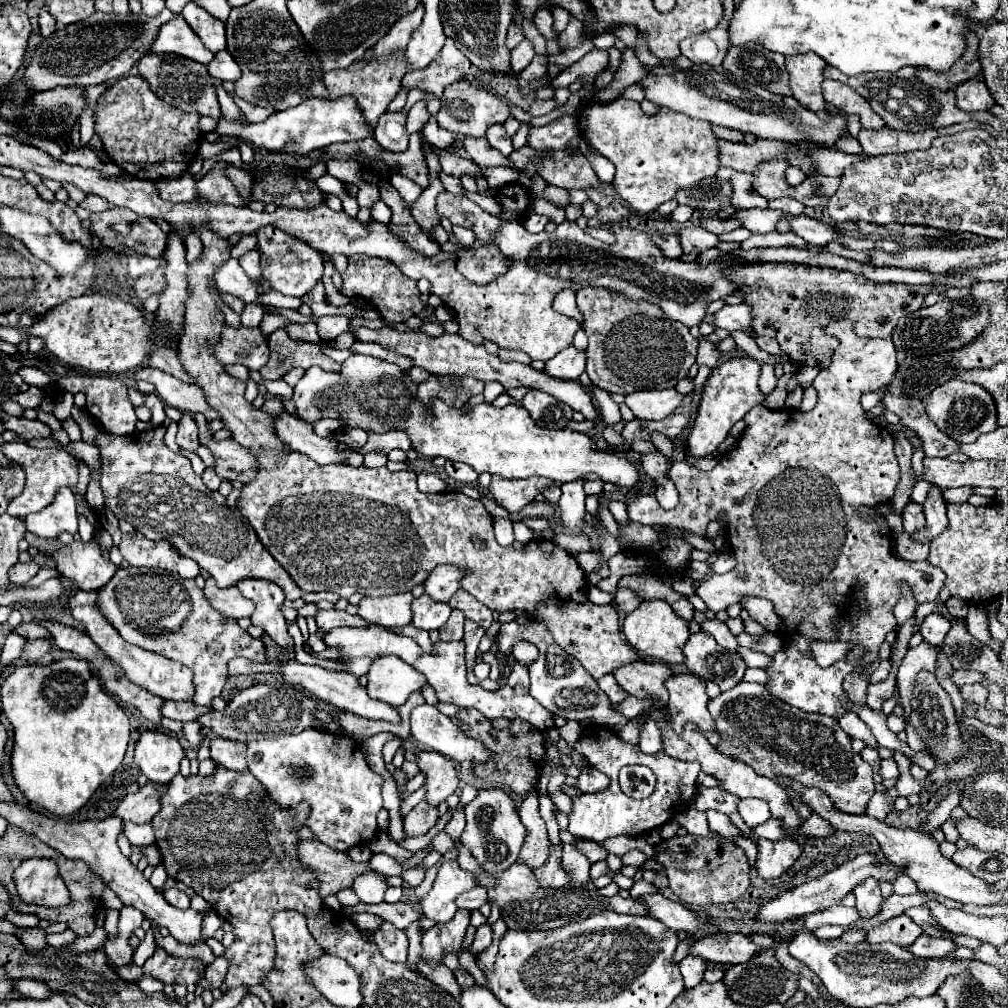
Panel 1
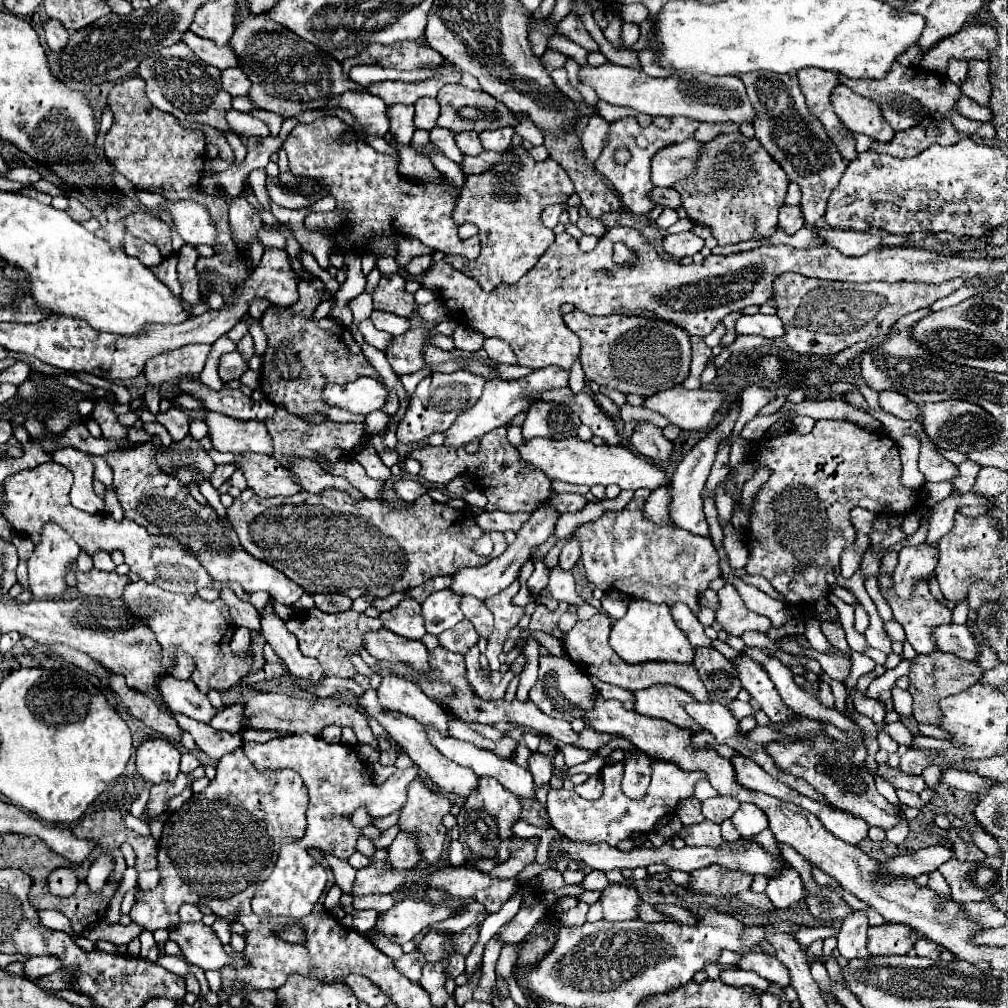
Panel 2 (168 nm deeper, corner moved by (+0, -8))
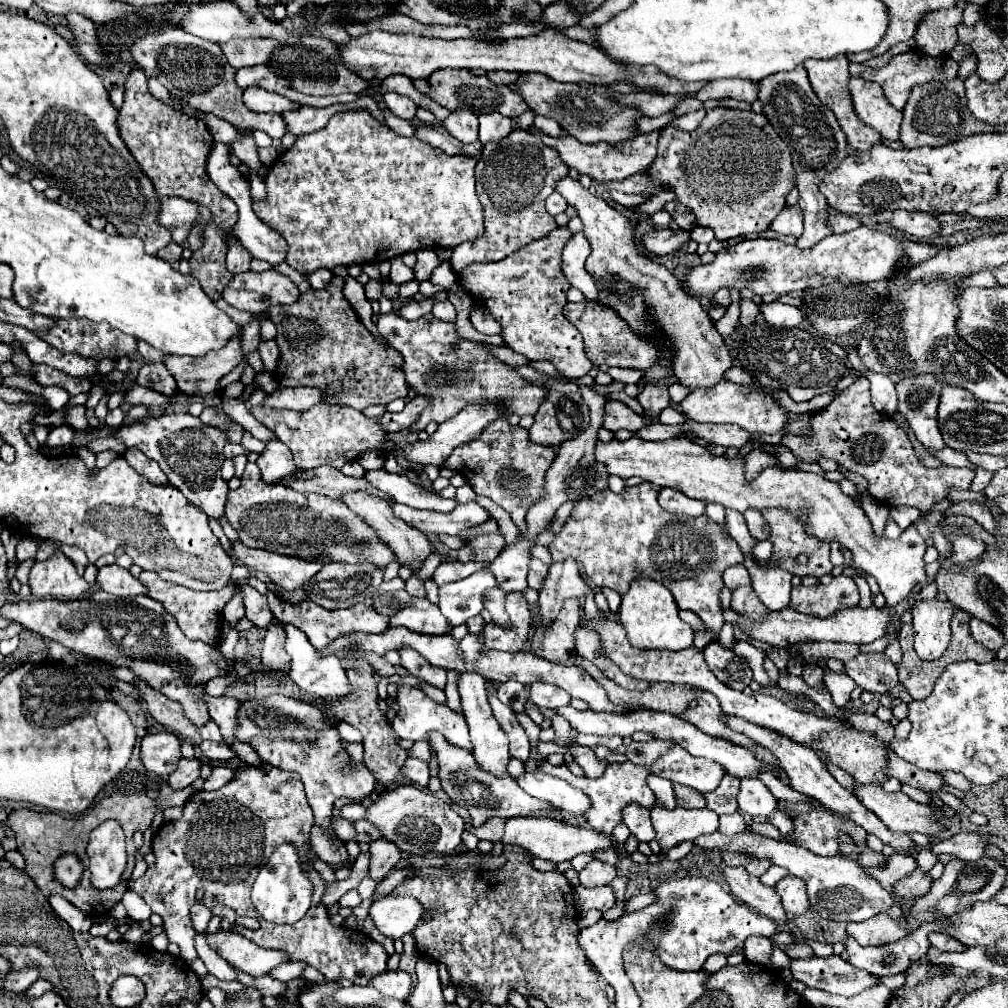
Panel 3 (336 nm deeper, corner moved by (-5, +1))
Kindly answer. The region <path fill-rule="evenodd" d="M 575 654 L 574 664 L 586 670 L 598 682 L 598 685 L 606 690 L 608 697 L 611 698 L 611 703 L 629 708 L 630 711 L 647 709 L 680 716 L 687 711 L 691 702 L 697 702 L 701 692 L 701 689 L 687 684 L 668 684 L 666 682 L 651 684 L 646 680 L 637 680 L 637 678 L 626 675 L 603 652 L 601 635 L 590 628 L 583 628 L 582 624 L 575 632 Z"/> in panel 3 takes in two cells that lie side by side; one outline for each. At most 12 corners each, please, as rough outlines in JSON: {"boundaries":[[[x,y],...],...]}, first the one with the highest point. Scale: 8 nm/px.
{"boundaries":[[[582,624],[575,654],[592,661],[615,684],[645,690],[650,682],[626,675],[603,652],[601,635]],[[576,655],[606,690],[613,705],[680,716],[701,689],[666,682],[629,690],[607,679]]]}

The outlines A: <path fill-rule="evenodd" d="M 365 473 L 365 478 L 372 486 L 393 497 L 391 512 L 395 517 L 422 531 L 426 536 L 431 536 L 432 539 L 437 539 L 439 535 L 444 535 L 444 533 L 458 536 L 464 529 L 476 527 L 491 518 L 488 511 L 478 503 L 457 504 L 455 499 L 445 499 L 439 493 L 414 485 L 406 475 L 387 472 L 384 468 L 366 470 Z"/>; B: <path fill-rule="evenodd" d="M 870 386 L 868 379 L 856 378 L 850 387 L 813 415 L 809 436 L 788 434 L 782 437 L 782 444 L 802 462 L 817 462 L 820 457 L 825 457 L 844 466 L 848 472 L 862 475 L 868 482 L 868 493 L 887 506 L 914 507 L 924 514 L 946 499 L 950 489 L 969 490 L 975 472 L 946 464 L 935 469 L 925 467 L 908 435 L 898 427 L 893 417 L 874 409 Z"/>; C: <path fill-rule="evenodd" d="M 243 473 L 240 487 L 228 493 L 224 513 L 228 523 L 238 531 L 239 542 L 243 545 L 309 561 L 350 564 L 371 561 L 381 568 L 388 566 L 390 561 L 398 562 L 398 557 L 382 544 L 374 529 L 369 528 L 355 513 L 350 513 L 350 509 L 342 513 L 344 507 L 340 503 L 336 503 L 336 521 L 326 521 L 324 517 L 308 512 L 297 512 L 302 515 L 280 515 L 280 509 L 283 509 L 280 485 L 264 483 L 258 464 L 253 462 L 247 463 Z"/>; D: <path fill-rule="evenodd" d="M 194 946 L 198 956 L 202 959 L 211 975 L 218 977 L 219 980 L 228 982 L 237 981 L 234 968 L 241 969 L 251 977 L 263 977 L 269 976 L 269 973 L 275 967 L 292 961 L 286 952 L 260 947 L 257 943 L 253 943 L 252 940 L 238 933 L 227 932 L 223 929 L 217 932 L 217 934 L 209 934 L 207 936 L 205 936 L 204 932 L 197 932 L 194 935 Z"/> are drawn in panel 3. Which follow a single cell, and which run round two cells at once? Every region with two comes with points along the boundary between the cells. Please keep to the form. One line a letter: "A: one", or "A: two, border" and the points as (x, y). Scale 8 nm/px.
A: two, border (393, 502), (400, 502), (414, 508), (442, 512), (450, 512), (456, 503)
B: one
C: one
D: two, border (206, 936), (205, 939), (208, 944), (233, 968)

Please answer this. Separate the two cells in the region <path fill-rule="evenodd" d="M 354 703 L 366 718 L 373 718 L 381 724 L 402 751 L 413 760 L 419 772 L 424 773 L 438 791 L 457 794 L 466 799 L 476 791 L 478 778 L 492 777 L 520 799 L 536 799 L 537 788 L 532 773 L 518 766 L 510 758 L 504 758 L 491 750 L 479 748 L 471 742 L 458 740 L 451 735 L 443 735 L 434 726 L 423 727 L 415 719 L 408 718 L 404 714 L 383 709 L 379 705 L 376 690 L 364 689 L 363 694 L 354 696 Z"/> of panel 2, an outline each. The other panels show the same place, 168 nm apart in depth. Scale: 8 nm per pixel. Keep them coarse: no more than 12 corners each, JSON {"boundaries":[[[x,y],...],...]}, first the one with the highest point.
{"boundaries":[[[364,689],[354,703],[387,731],[419,772],[444,793],[469,797],[473,770],[443,756],[413,718]],[[425,726],[429,742],[478,778],[536,799],[532,773],[491,750]]]}

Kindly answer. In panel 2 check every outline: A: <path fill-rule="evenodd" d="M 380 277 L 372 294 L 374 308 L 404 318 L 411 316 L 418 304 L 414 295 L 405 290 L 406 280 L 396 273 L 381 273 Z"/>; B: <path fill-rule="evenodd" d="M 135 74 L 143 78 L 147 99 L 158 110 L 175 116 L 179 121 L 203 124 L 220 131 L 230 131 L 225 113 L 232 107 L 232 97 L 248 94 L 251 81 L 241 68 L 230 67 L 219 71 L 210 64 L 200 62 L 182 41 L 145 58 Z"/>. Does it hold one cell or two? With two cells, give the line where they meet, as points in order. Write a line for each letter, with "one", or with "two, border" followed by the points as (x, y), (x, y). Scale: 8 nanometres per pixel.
A: one
B: two, border (220, 71), (221, 86), (231, 97)

